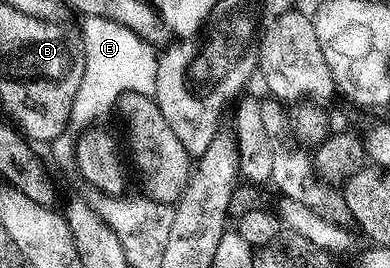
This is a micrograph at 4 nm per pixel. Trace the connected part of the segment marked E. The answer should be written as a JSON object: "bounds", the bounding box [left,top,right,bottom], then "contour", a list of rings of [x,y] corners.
{"bounds":[68,16,158,134],"contour":[[[84,16],[82,22],[84,73],[82,86],[78,86],[78,94],[74,94],[74,106],[70,106],[73,119],[68,122],[68,131],[73,134],[79,134],[86,126],[99,121],[96,120],[99,116],[106,115],[111,108],[113,111],[129,94],[155,97],[158,78],[158,52],[151,48],[153,45],[149,41],[144,40],[134,30],[106,18]]]}

